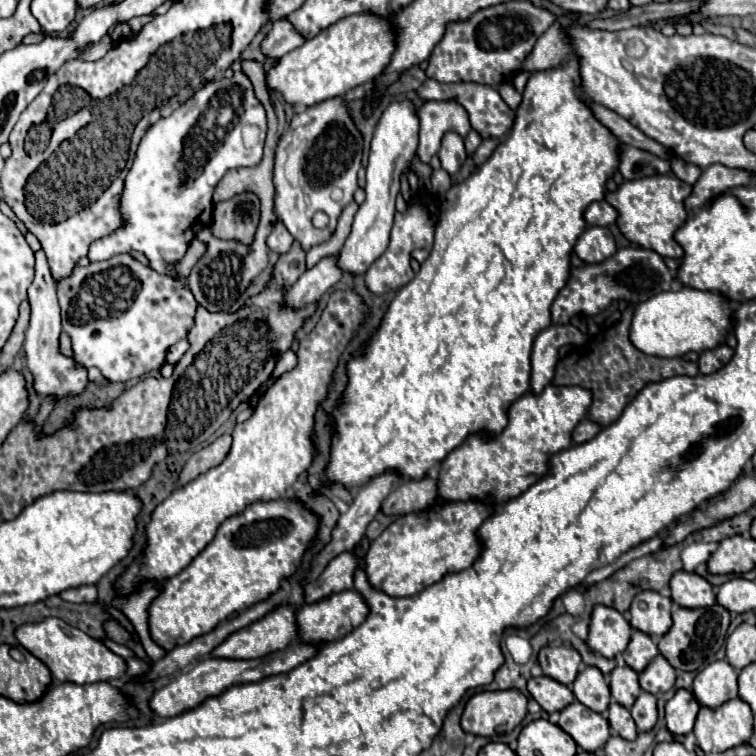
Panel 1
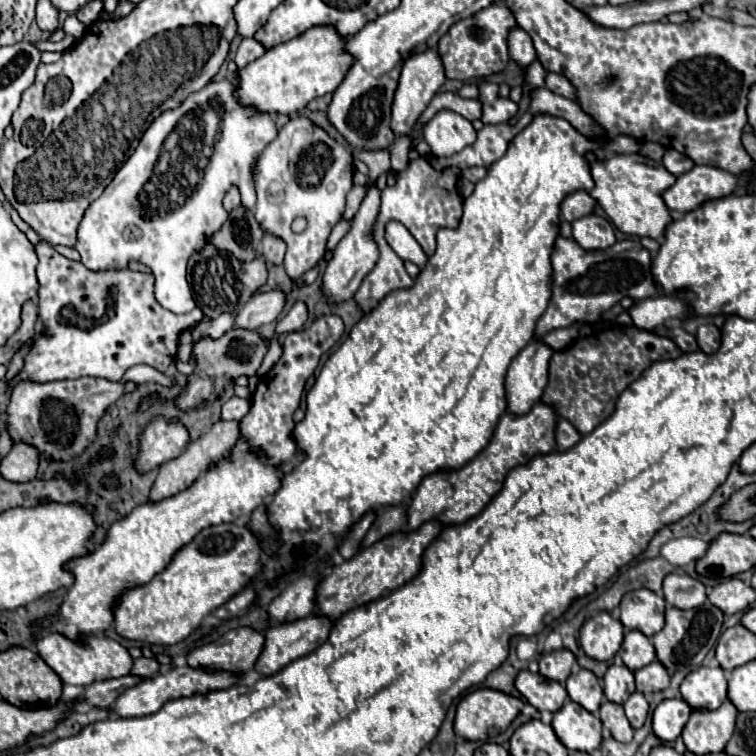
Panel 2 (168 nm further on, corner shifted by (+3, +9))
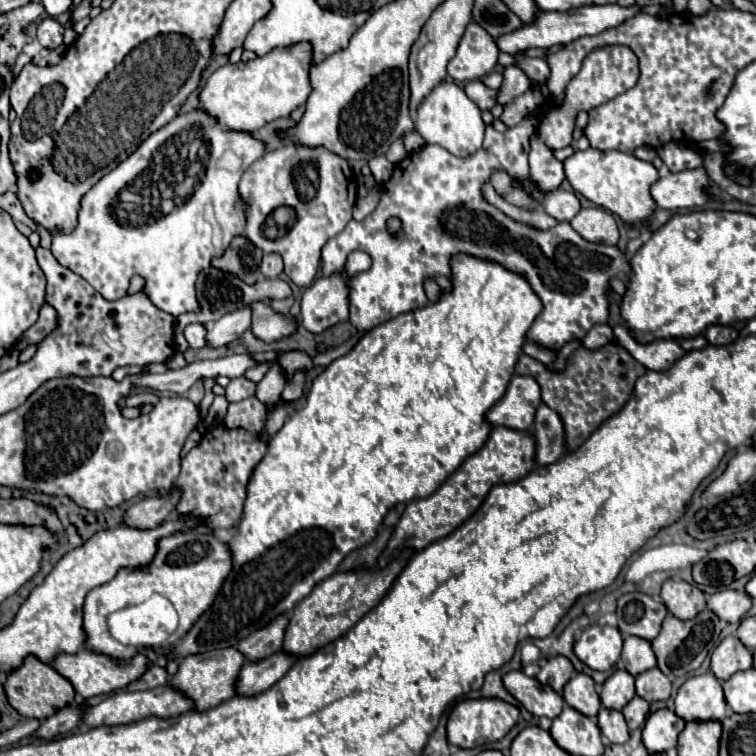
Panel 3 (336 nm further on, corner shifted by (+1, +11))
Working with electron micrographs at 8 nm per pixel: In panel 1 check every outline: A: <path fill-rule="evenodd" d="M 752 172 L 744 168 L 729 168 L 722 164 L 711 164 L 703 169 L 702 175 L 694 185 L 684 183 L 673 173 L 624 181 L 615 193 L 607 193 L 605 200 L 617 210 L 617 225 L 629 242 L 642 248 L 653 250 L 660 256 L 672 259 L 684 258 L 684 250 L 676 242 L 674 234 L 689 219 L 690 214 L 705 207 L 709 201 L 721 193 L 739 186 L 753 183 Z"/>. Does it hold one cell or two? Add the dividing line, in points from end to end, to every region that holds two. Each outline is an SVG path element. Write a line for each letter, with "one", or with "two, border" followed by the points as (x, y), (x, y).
A: two, border (693, 185), (691, 194), (683, 202), (685, 207), (691, 212)

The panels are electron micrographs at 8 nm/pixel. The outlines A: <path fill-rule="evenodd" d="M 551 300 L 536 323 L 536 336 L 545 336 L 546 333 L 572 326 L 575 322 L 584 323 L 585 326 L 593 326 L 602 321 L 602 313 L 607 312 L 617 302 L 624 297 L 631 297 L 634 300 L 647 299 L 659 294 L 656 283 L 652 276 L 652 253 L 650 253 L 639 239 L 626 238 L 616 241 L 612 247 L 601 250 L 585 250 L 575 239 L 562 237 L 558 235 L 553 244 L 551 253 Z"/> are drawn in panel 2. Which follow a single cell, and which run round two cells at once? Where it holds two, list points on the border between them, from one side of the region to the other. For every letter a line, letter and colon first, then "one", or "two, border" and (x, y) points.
A: one

